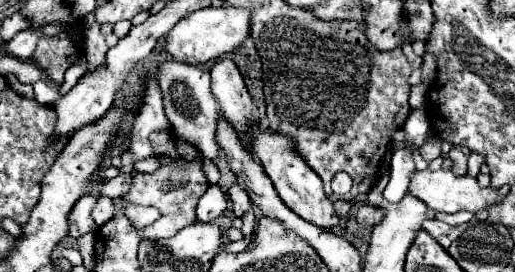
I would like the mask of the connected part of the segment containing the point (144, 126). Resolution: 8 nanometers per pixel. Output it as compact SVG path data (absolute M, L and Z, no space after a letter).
M155 79L145 81L145 91L143 91L143 103L137 109L133 117L133 129L131 129L131 151L121 155L121 167L119 173L131 173L131 163L135 159L145 159L151 157L151 143L149 135L159 129L169 129L169 121L163 113L163 101L159 93L159 85Z

